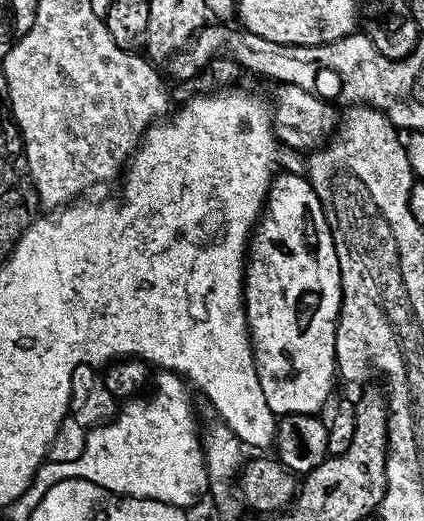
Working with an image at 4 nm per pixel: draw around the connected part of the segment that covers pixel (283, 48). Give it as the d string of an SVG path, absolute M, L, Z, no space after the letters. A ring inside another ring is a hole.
M206 23L205 27L197 32L188 45L167 59L165 67L167 67L168 72L173 77L188 83L198 76L214 57L226 52L226 55L236 61L244 71L251 70L261 76L277 80L278 83L291 84L299 86L300 89L311 90L314 87L313 79L318 76L319 72L329 72L333 66L333 64L329 64L329 60L325 60L325 52L333 52L333 48L337 48L337 40L319 46L301 47L294 44L268 42L267 38L251 34L250 31L240 27L234 26L233 28L225 24L228 23ZM301 52L321 52L321 56L317 56L317 60L305 60L305 56L301 56Z

